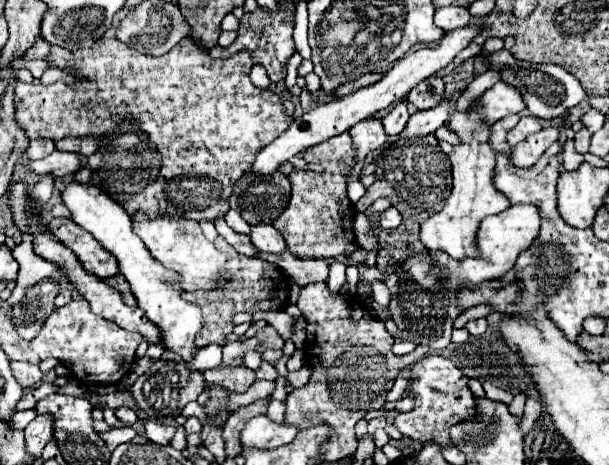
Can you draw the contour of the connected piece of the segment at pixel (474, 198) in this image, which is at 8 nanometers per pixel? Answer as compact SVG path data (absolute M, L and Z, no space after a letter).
M473 99L471 107L463 113L451 111L449 117L451 131L459 137L459 145L453 145L449 155L453 165L453 193L441 213L435 213L421 225L421 241L429 251L445 251L453 259L477 257L477 227L487 215L495 215L505 211L511 203L493 187L493 163L495 163L495 149L489 145L491 125L477 115L477 99Z

